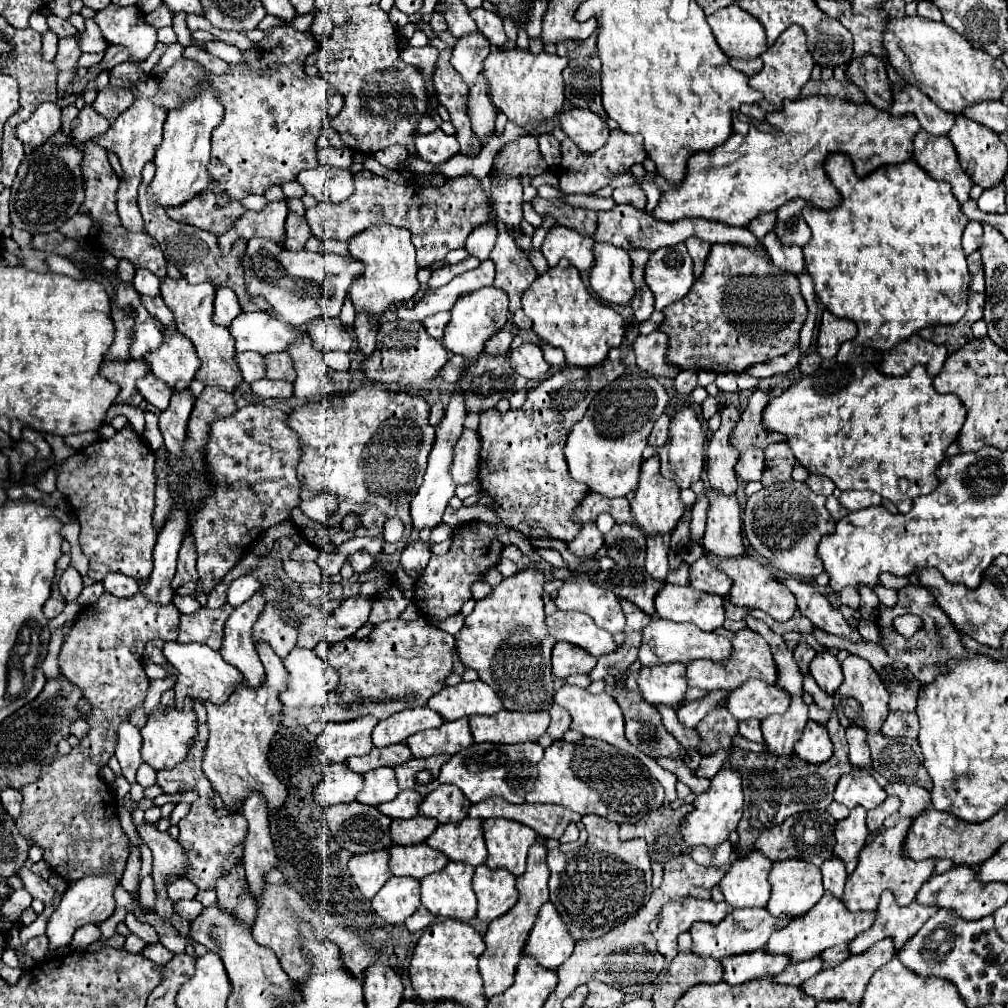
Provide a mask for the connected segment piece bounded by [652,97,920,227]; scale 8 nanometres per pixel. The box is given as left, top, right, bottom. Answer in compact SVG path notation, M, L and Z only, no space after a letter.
M804 97L804 99L786 99L784 109L766 115L766 123L770 123L776 131L762 133L756 127L750 127L748 135L730 135L724 145L712 151L698 151L690 157L686 165L684 183L678 187L670 187L662 197L658 207L652 211L652 219L674 223L684 217L700 217L708 221L720 221L730 227L748 227L752 219L762 213L776 211L780 205L790 199L802 197L814 207L834 209L840 203L840 195L836 187L824 173L824 159L832 153L848 155L858 177L866 177L878 167L898 165L912 157L912 139L920 131L920 125L914 117L892 117L888 111L880 111L872 105L854 105L834 97Z

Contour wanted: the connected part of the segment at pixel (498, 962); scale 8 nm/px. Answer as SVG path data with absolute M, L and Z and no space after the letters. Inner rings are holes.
M538 837L534 847L530 847L528 851L528 867L526 873L516 881L516 887L520 891L518 903L514 905L514 909L510 909L510 913L506 913L506 917L498 917L498 921L492 921L488 925L488 931L484 935L484 943L486 943L486 951L480 957L480 975L484 979L484 991L486 997L504 993L512 983L514 983L514 971L516 965L520 961L522 949L528 941L528 935L534 927L534 921L538 917L540 907L548 901L548 865L546 865L546 839Z

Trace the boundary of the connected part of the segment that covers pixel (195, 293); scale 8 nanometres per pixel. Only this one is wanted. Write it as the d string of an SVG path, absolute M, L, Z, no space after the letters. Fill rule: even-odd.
M164 277L160 289L162 289L160 295L166 307L174 313L178 331L191 340L200 359L201 365L196 372L195 379L204 382L205 385L220 387L226 393L234 393L244 379L234 359L234 339L230 331L226 327L214 325L214 321L210 319L214 311L214 293L216 293L214 285L212 283L190 285L184 277L180 279Z

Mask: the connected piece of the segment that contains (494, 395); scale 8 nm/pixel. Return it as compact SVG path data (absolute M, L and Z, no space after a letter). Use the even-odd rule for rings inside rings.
M482 353L478 365L462 377L466 407L470 413L488 411L496 407L500 399L508 399L526 383L528 381L524 377L518 377L518 373L510 369L508 357L490 357L488 353Z

